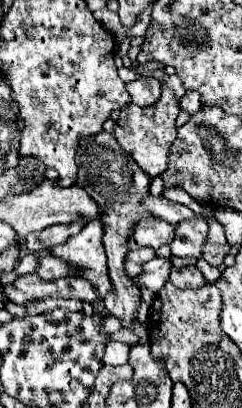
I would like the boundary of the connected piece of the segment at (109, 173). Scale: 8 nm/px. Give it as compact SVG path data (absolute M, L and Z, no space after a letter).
M101 131L101 133L91 135L91 137L81 137L75 159L79 165L75 185L83 187L89 193L89 197L93 197L101 209L99 221L103 223L103 245L105 245L107 257L109 257L109 277L117 289L115 293L105 297L103 305L109 311L109 315L113 315L121 321L123 329L129 329L139 337L139 343L149 343L147 325L137 321L137 309L141 303L141 293L139 293L139 289L135 289L131 285L129 277L125 275L123 261L127 255L127 239L129 239L133 225L141 217L149 215L141 207L141 201L143 201L143 197L149 195L149 181L151 179L147 177L147 173L143 173L139 169L139 165L135 165L135 161L131 161L131 157L127 157L127 153L123 153L123 149L119 149L115 135L107 133L107 131Z

